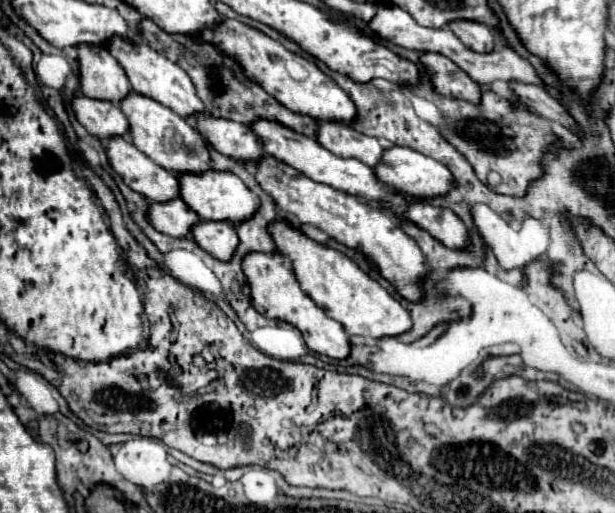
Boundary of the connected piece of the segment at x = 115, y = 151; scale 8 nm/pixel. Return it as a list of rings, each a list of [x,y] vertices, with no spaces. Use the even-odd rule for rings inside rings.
[[[107,139],[105,141],[105,153],[109,159],[109,165],[113,167],[115,173],[121,175],[123,183],[129,185],[133,191],[141,193],[143,197],[147,197],[149,201],[171,201],[175,197],[179,197],[179,181],[175,175],[171,175],[171,171],[155,165],[149,157],[145,157],[129,139]]]

